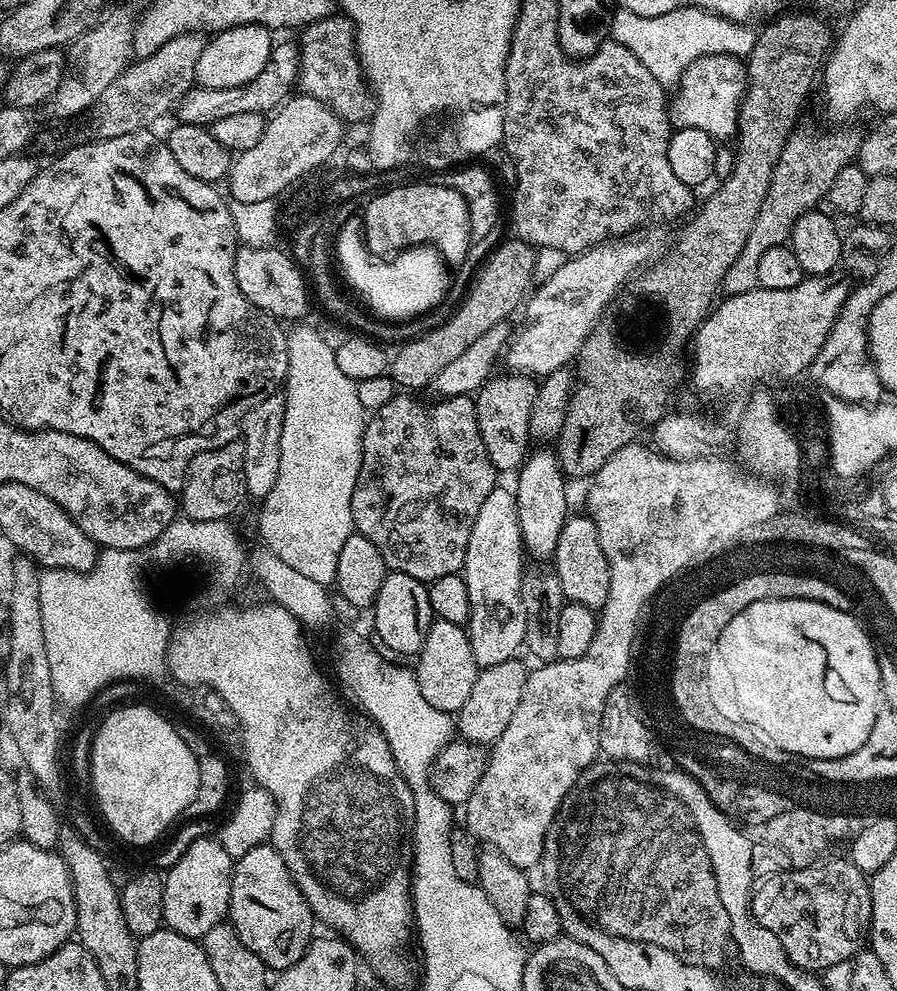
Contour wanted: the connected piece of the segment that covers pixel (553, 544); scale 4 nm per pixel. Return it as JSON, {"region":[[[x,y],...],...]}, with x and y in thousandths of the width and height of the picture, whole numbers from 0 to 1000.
{"region":[[[594,455],[577,473],[574,481],[573,499],[577,511],[577,531],[582,535],[584,556],[594,566],[606,567],[619,562],[622,551],[622,539],[627,539],[627,531],[633,526],[633,496],[629,493],[631,481],[620,465],[619,455]]]}

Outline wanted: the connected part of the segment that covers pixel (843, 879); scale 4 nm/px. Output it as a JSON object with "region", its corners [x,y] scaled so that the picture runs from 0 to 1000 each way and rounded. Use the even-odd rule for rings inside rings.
{"region":[[[931,866],[931,868],[919,869],[918,872],[909,872],[903,875],[892,877],[877,877],[878,880],[867,880],[854,885],[848,891],[839,897],[835,907],[835,919],[838,922],[839,929],[853,940],[866,947],[865,951],[868,956],[873,957],[875,965],[882,970],[884,976],[893,977],[896,980],[918,981],[929,973],[934,973],[939,970],[949,970],[960,956],[960,949],[965,945],[967,938],[971,933],[972,926],[972,907],[970,906],[970,890],[967,881],[963,881],[949,870],[949,867]]]}

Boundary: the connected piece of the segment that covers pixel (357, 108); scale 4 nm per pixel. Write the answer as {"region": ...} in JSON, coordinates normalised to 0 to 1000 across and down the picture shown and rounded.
{"region":[[[371,14],[344,24],[333,36],[333,92],[368,107],[385,123],[414,122],[417,94],[406,80],[406,68],[401,66],[401,55],[397,53],[397,25],[382,14]]]}

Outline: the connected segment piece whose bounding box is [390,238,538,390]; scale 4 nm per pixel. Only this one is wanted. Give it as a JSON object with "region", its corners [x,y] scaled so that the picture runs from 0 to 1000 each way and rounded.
{"region":[[[579,240],[570,241],[554,245],[548,250],[546,257],[534,267],[533,273],[521,288],[522,296],[518,297],[517,304],[511,309],[507,308],[506,314],[495,327],[447,346],[440,352],[441,359],[439,355],[435,363],[435,378],[443,390],[450,394],[476,393],[501,365],[506,365],[506,361],[520,357],[520,352],[537,337],[542,337],[542,333],[566,321],[562,319],[570,317],[574,303],[585,302],[590,294],[589,286],[593,283],[593,273],[598,270],[600,254],[594,247],[585,246]]]}

